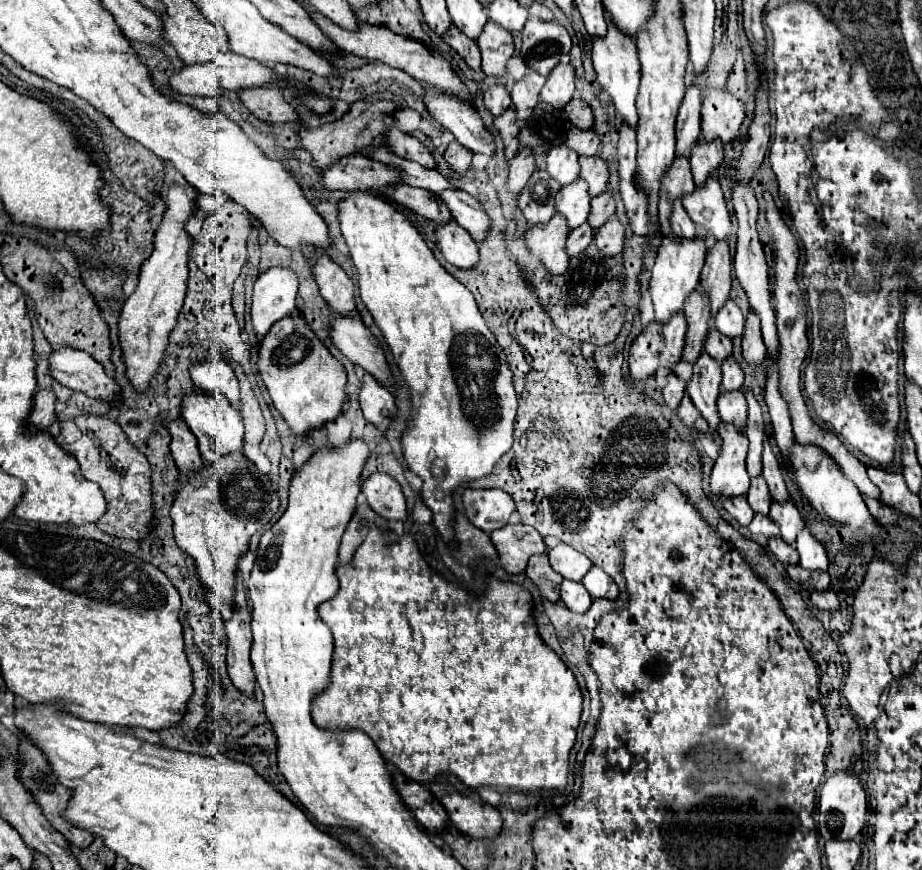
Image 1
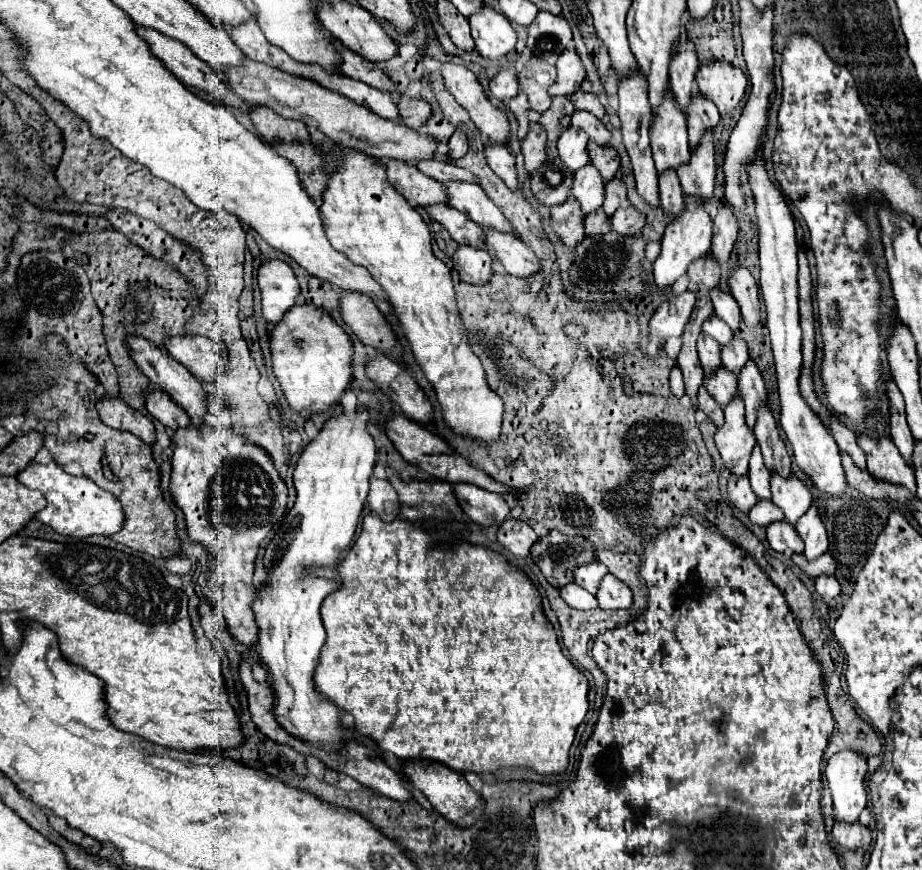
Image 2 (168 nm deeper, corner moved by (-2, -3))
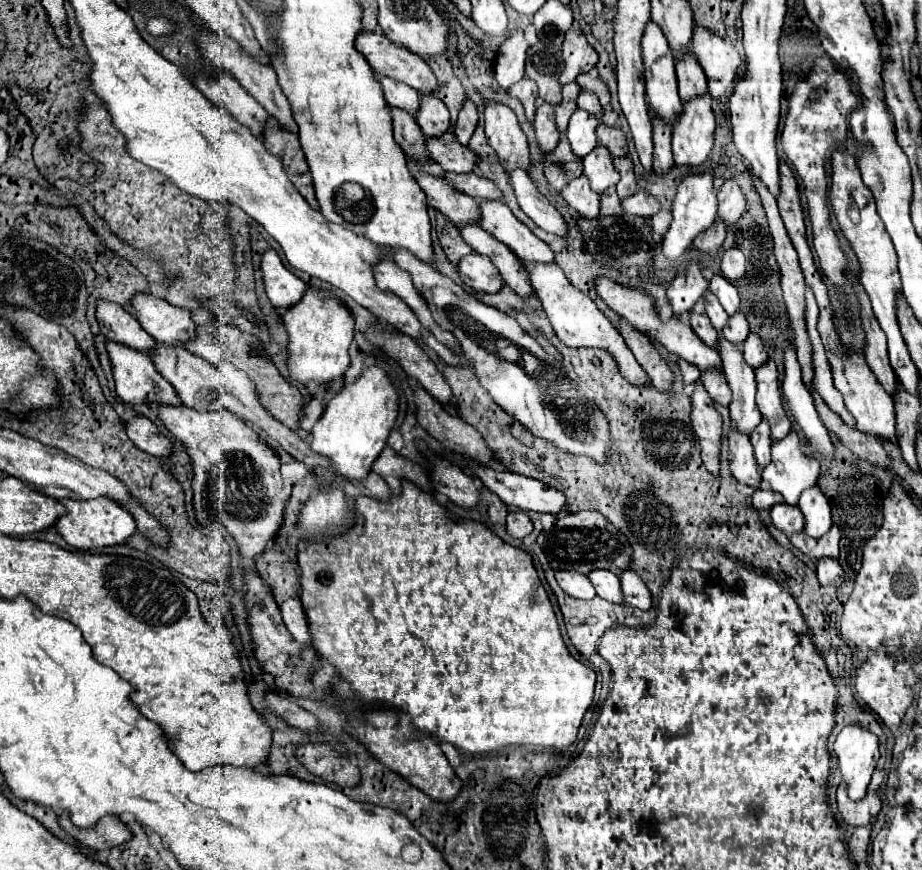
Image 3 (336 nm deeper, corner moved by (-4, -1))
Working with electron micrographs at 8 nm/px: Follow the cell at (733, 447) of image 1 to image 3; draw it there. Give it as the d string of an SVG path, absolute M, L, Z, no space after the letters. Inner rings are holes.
M718 339L718 353L722 359L724 375L730 383L730 389L734 393L734 399L730 403L730 419L732 427L750 433L754 427L762 421L762 415L756 407L754 395L756 395L756 379L752 367L744 361L742 349L726 339Z

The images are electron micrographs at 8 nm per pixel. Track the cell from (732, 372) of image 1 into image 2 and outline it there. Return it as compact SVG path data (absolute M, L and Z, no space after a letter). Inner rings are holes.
M734 337L734 341L730 341L728 345L722 347L722 365L734 373L734 375L740 375L742 367L748 363L748 349L746 349L746 343L740 339L740 337Z

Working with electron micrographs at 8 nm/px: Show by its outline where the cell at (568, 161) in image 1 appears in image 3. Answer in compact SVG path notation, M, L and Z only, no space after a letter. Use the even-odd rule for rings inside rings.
M576 109L572 113L568 129L566 129L566 137L570 139L574 155L586 157L598 145L596 127L598 127L598 119L594 113L584 109Z

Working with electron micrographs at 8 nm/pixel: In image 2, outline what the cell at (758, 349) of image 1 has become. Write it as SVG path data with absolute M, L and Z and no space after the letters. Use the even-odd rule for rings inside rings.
M738 267L730 279L728 285L732 289L732 297L738 301L742 309L742 319L748 327L758 327L760 325L760 311L762 311L762 301L760 301L760 289L750 275L748 269Z

